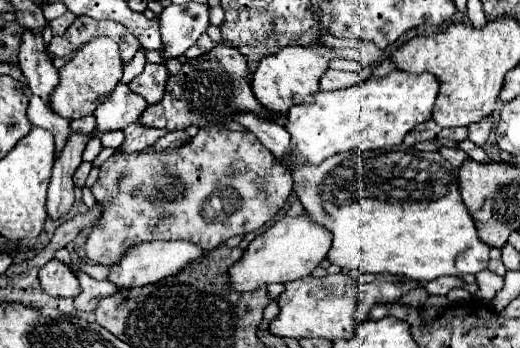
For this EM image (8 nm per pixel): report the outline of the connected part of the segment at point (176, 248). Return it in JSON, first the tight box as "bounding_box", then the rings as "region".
{"bounding_box":[109,242,205,288],"region":[[[143,242],[143,244],[129,248],[121,256],[121,262],[117,262],[109,268],[109,280],[117,288],[147,286],[147,284],[159,282],[171,274],[177,274],[181,268],[185,268],[187,262],[199,260],[203,254],[205,252],[201,248],[197,248],[197,244],[189,244],[189,242]]]}

